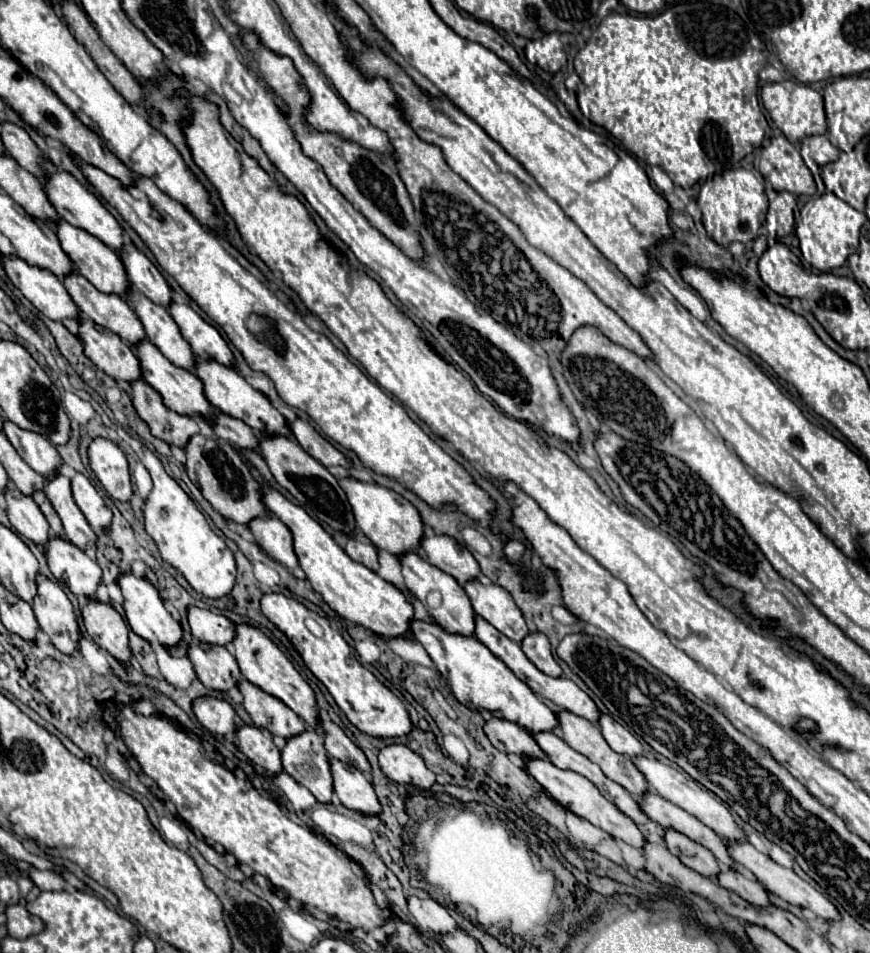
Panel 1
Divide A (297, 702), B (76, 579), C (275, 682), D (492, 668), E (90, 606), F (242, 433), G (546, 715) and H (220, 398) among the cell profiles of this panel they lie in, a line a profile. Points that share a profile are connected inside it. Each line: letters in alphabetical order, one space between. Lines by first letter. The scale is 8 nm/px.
A C
B
D G
E
F
H

